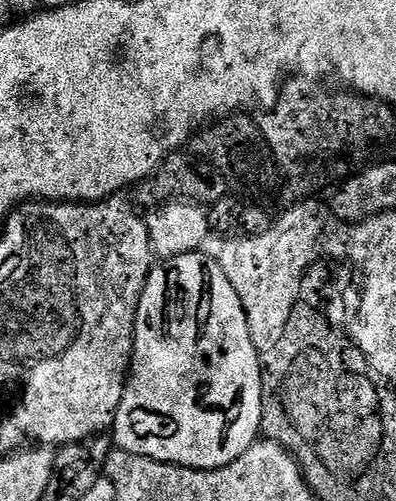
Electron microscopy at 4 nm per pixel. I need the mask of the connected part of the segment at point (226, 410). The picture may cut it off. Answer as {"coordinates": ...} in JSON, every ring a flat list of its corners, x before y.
{"coordinates":[[158,266,149,272,137,307,132,390,120,401,118,411,114,413,112,432,118,442,115,444,129,455,144,456,179,467,216,470,236,460,258,438,257,392,250,389,250,385,236,385,236,377,220,377,220,349,226,336,220,331,206,331,206,323,210,323,214,315,202,315,202,311,194,314,194,327,200,327,200,331,194,331,194,339,182,339,182,335,190,335,188,328,162,327,162,307,166,307,166,303,162,303,162,291,166,291,162,283,166,283,166,275,161,273]]}

